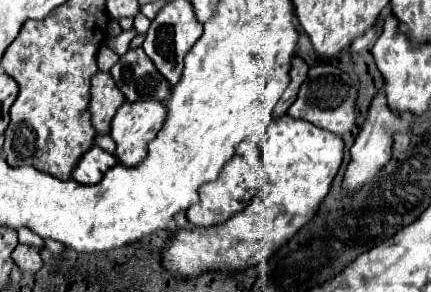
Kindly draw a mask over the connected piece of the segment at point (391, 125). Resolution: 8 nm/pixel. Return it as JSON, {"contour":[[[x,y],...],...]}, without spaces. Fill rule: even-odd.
{"contour":[[[380,93],[378,97],[372,99],[372,105],[370,105],[370,111],[368,111],[368,117],[366,117],[366,123],[360,131],[360,135],[356,137],[356,143],[352,145],[350,149],[350,155],[352,155],[352,161],[346,169],[346,175],[344,175],[344,189],[352,191],[352,189],[360,189],[360,185],[366,185],[370,179],[374,179],[374,175],[390,161],[392,157],[392,133],[394,131],[406,131],[412,123],[412,115],[404,115],[404,117],[396,117],[386,101],[384,101],[384,95]]]}

